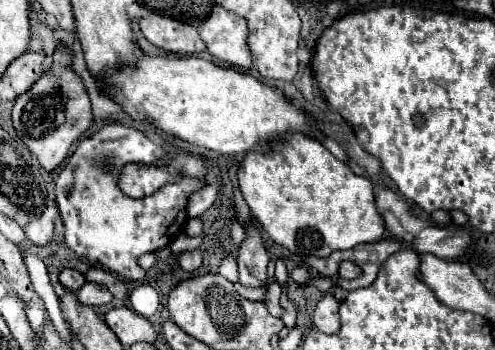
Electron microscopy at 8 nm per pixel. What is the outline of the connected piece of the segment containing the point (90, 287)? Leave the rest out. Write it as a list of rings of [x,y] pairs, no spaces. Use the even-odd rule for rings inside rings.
[[[85,283],[77,291],[77,297],[79,297],[81,303],[91,305],[91,307],[95,307],[95,305],[107,305],[113,299],[113,295],[109,293],[109,289],[107,287],[101,287],[97,283]]]

